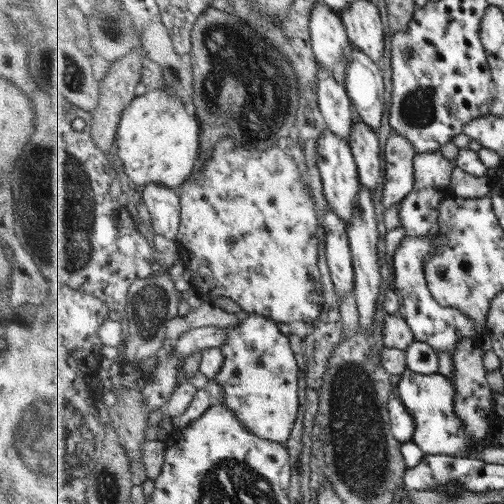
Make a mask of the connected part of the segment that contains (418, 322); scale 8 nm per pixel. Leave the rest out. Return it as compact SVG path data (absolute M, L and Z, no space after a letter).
M438 233L427 236L405 236L391 257L394 265L394 285L396 293L402 298L402 315L410 323L411 330L414 330L416 340L427 342L437 352L445 351L452 356L462 338L469 337L477 341L483 332L462 310L441 306L430 291L424 262L438 249L437 243Z

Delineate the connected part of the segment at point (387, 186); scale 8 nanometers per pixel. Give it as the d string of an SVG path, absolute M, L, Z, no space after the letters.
M397 134L389 137L383 150L386 182L382 188L381 201L386 209L402 202L415 188L414 158L418 152L408 138Z

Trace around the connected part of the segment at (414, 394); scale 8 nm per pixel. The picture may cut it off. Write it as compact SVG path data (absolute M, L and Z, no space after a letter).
M408 369L396 383L401 402L414 416L417 424L413 441L426 455L468 457L476 449L477 439L467 433L463 421L455 412L457 389L451 378L441 374L420 374Z

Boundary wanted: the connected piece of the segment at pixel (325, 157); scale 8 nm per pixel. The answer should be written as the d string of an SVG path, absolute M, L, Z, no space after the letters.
M328 128L318 142L318 160L324 184L324 195L328 204L348 226L353 218L354 208L358 204L359 189L362 185L358 164L352 153L351 145Z

